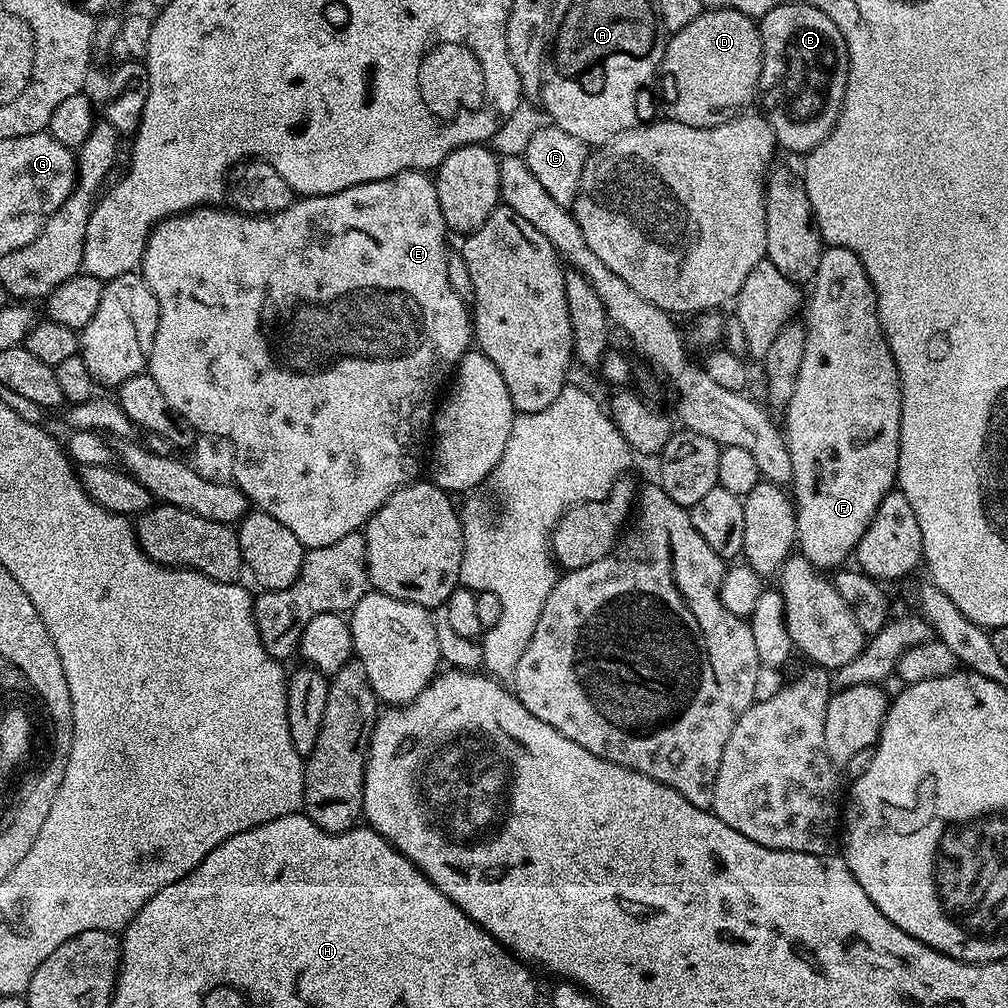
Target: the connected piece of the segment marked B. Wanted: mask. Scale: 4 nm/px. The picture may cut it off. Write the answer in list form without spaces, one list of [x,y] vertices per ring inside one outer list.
[[[785,2],[782,6],[774,6],[774,10],[770,10],[765,16],[759,17],[758,27],[762,42],[762,70],[760,71],[758,100],[759,103],[764,103],[763,115],[772,127],[772,133],[776,135],[777,145],[783,151],[785,148],[788,152],[800,152],[799,154],[812,152],[830,134],[830,130],[836,125],[836,119],[842,110],[842,102],[846,94],[846,82],[848,81],[848,43],[846,38],[842,38],[842,30],[838,30],[838,26],[834,26],[832,19],[826,14],[822,14],[822,10],[818,10],[814,6],[806,6],[803,2],[796,2],[796,4]]]

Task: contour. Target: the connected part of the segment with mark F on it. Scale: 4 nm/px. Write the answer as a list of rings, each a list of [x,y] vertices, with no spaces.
[[[825,247],[822,254],[822,262],[818,262],[818,274],[810,285],[812,297],[807,297],[806,312],[808,308],[808,320],[806,319],[806,350],[802,354],[802,366],[798,370],[798,382],[794,385],[794,395],[790,398],[788,407],[783,409],[784,424],[782,433],[784,441],[790,450],[790,466],[792,467],[792,483],[790,495],[796,506],[796,543],[799,555],[805,556],[817,570],[836,570],[845,563],[844,560],[856,551],[856,543],[866,534],[882,498],[886,498],[888,492],[897,487],[896,471],[898,470],[898,450],[900,449],[900,375],[896,369],[896,363],[892,357],[890,346],[884,337],[884,331],[878,318],[878,306],[874,286],[854,250]]]

